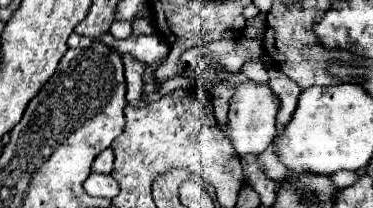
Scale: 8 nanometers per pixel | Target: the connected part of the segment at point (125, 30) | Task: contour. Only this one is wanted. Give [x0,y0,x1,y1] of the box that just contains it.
[110,20,132,38]

